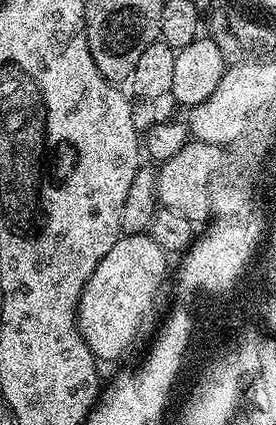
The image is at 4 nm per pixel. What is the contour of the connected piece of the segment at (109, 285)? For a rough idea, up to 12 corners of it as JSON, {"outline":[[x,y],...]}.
{"outline":[[122,235],[77,300],[77,333],[117,360],[158,323],[167,253]]}

